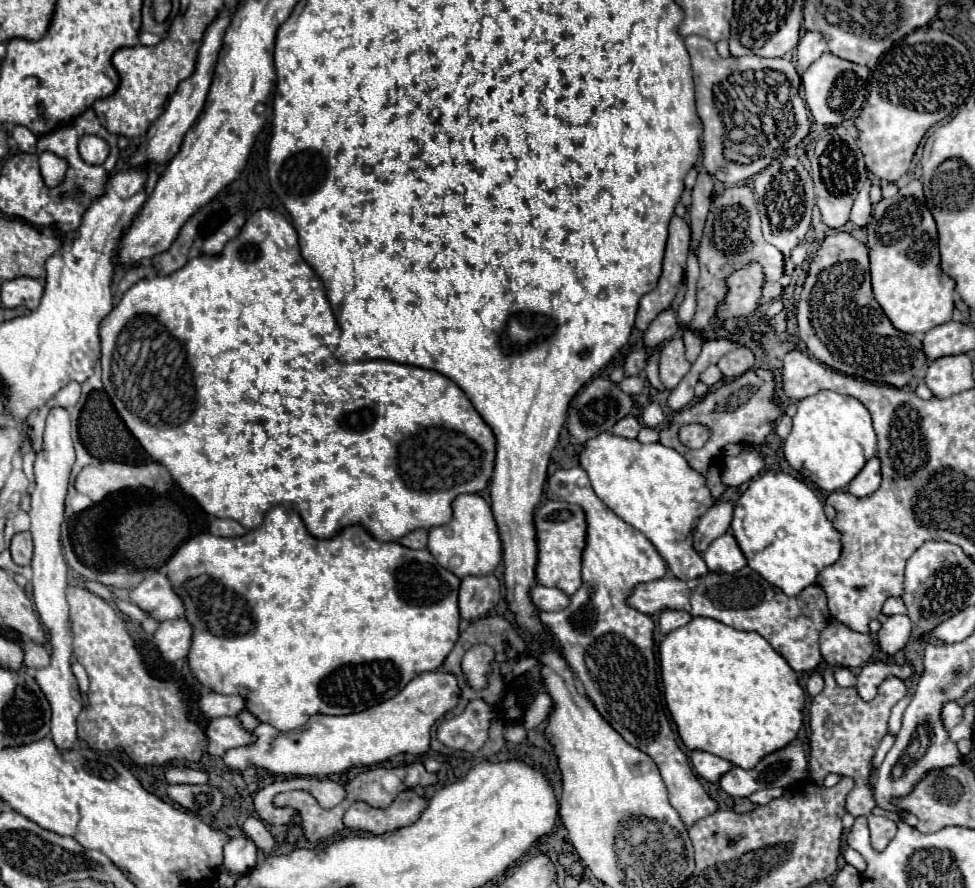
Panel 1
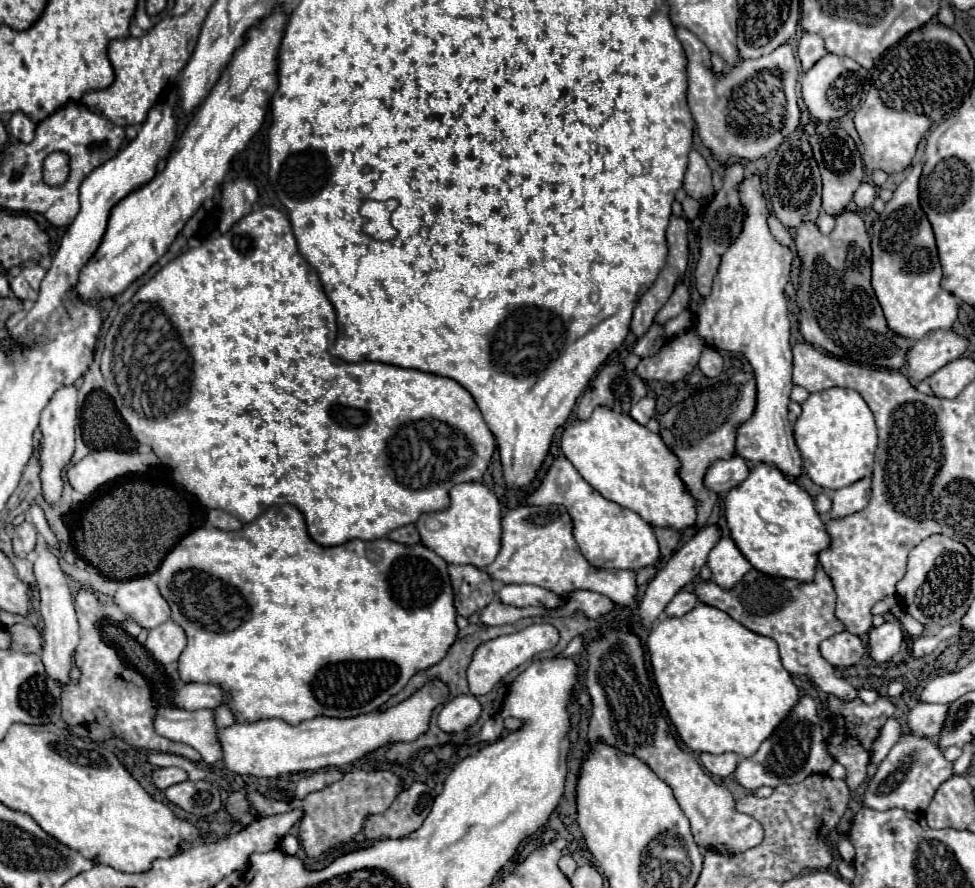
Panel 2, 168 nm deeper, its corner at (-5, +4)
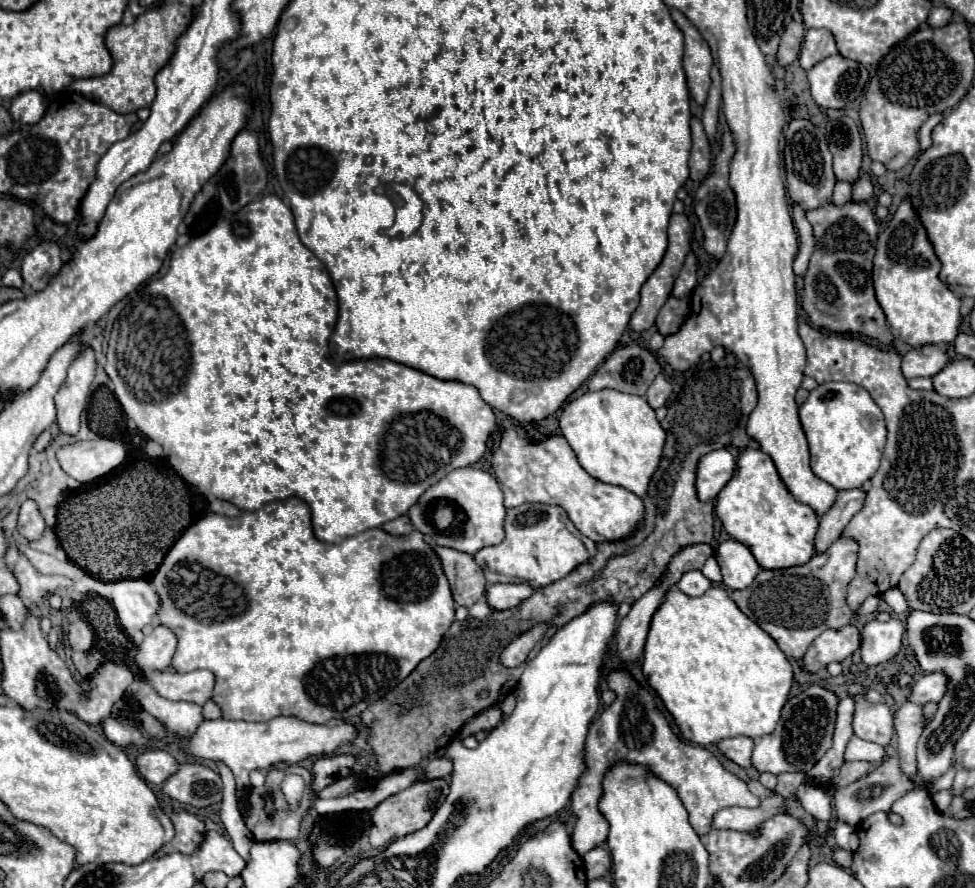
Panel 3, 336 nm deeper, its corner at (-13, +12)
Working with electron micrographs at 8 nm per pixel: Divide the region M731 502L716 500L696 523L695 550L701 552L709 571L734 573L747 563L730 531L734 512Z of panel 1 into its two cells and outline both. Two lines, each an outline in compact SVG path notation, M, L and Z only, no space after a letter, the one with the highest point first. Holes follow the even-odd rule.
M716 500L696 523L694 546L701 554L707 550L714 539L730 530L734 512L734 505L731 502Z
M730 530L714 539L702 556L709 571L714 572L734 573L747 563L737 539Z

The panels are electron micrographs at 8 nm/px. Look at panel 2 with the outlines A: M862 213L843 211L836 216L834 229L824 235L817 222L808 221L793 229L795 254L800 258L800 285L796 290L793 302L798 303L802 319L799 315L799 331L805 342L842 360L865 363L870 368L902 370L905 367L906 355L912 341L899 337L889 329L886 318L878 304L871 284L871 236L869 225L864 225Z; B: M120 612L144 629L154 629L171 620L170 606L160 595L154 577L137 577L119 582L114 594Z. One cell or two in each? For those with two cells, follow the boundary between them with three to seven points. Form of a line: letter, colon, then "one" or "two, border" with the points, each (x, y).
A: one
B: one

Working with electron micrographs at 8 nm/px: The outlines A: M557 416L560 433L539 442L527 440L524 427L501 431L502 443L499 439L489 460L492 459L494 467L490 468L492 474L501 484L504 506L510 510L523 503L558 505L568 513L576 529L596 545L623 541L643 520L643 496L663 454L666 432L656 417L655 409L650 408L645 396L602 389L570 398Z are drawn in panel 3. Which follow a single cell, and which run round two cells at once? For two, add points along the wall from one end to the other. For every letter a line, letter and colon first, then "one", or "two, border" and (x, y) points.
A: two, border (560, 433), (572, 449), (579, 464), (591, 476), (610, 484), (622, 486), (642, 498)

